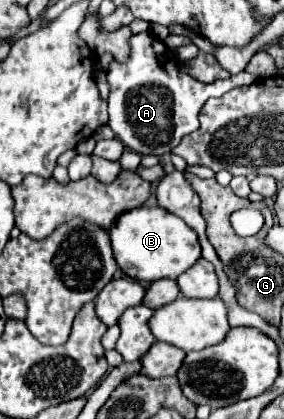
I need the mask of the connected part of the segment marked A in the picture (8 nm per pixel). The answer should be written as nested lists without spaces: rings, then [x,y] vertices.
[[[142,32],[130,36],[130,56],[124,64],[110,62],[106,70],[106,80],[110,86],[108,110],[110,110],[110,128],[114,134],[134,152],[138,154],[154,154],[164,156],[172,148],[180,144],[184,136],[198,130],[198,112],[206,104],[210,96],[222,96],[228,90],[244,84],[252,84],[256,80],[254,74],[242,72],[238,76],[216,80],[204,84],[194,80],[190,74],[182,74],[178,70],[178,60],[164,46],[164,42],[156,40],[150,32]]]

